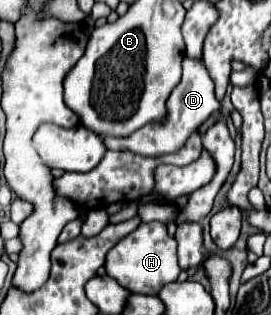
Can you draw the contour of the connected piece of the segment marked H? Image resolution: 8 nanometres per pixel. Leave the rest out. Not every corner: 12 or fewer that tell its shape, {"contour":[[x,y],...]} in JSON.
{"contour":[[141,223],[107,253],[105,271],[131,293],[177,281],[177,241]]}

